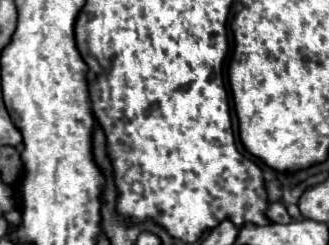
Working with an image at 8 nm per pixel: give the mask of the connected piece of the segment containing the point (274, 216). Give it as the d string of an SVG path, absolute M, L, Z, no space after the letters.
M275 202L275 204L271 204L269 210L267 210L267 218L271 218L271 220L277 222L277 224L291 224L291 222L293 222L293 218L287 214L283 202Z

